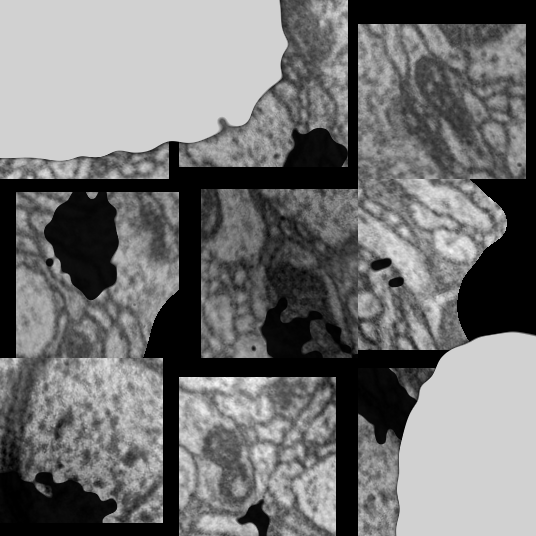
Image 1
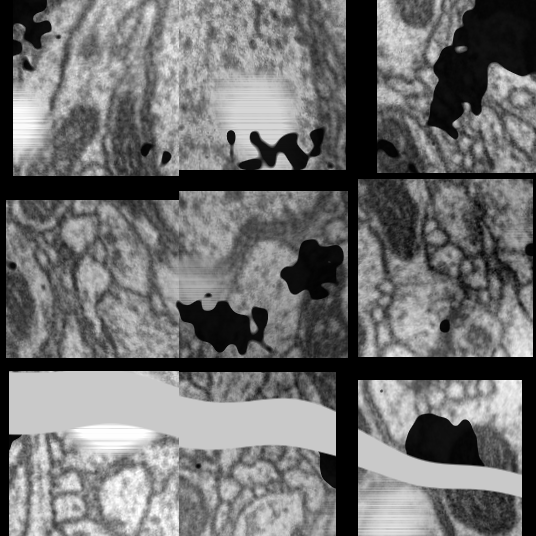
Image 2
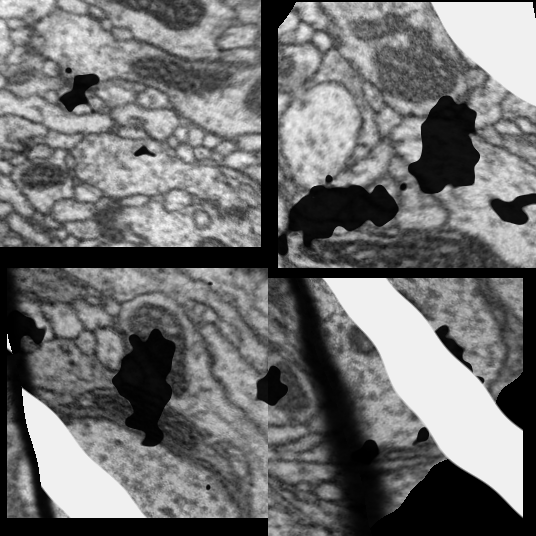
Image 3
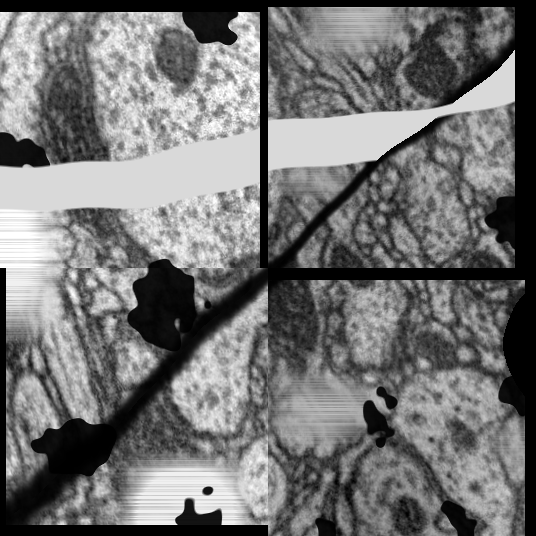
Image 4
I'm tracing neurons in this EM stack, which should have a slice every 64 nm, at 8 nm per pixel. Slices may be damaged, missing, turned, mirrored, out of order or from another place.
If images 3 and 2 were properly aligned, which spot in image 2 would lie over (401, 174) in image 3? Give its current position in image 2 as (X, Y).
(256, 451)

